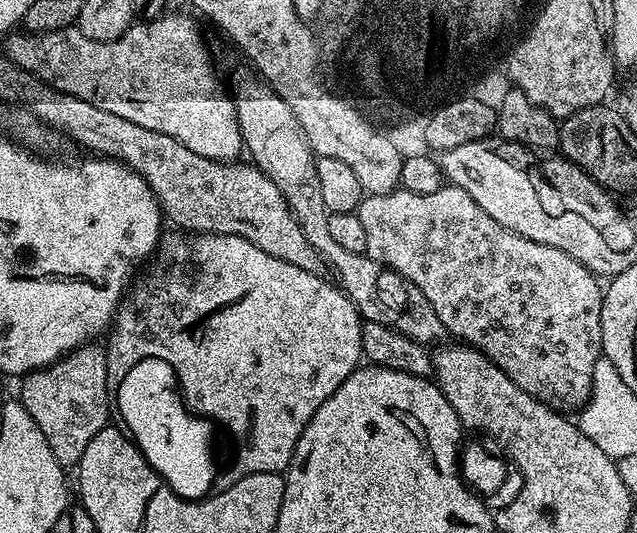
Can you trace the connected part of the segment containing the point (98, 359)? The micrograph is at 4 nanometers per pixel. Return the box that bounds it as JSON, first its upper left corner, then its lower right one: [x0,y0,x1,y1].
[18,344,110,466]

